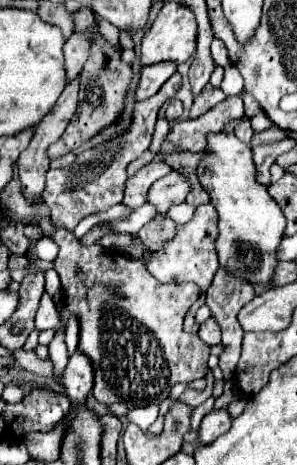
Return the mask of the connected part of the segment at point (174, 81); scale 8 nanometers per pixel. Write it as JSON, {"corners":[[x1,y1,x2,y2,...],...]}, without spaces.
{"corners":[[176,71,162,85,162,89,156,95,152,95,146,101,136,103,136,107,134,107,134,119,132,119,132,125,130,125,130,129,128,129,126,135,122,135,120,139,116,139,112,143,106,143,106,145,96,147,96,149,80,153,78,159,76,159,76,163,70,165,70,167,48,171,48,177,46,177,48,181,46,181,46,189,44,189,44,201,50,207,50,213,52,213,50,221,52,223,56,223,60,227,66,227,66,229,74,229,82,217,106,211,108,207,112,207,112,205,116,205,116,203,122,201,124,181,128,179,126,177,126,165,130,161,138,159,150,147,158,109,168,99,174,99,174,95,178,93,180,87,182,87,182,75]]}

